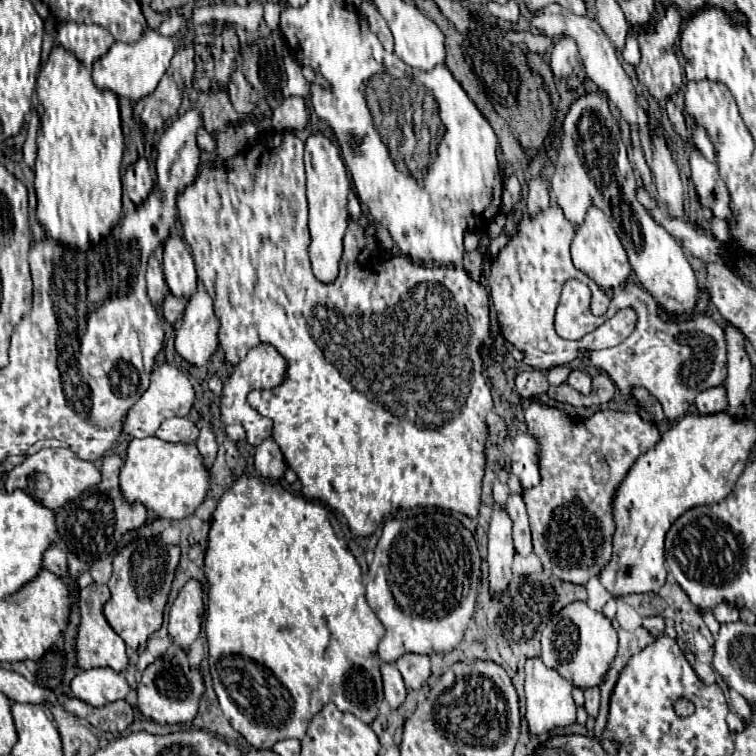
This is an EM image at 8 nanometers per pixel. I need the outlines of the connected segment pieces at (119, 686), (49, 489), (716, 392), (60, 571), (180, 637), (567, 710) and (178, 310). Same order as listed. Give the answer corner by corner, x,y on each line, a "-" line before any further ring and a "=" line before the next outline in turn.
89,669
89,671
81,671
71,679
73,697
93,707
101,707
117,699
125,699
129,691
131,687
127,685
125,677
111,669
=
41,449
39,453
25,457
25,461
7,475
5,489
9,493
13,493
15,489
23,489
31,497
39,499
45,507
57,511
67,501
79,497
85,489
97,485
99,481
101,481
99,469
93,463
79,459
71,449
=
717,385
715,389
705,389
703,393
697,395
695,405
697,405
697,411
701,415
723,411
727,407
727,391
725,391
725,387
=
53,545
43,559
43,567
49,569
51,573
55,573
57,577
65,577
69,573
69,565
67,565
67,555
63,549
59,549
57,545
=
189,579
179,591
169,613
169,635
179,647
191,647
201,631
203,613
203,585
197,579
=
531,657
525,663
525,697
527,697
527,723
533,735
549,731
553,727
565,727
575,723
575,703
571,697
573,685
559,675
557,669
543,665
541,657
=
165,297
165,301
161,303
163,317
169,325
175,325
183,317
183,309
185,309
185,301
181,297

